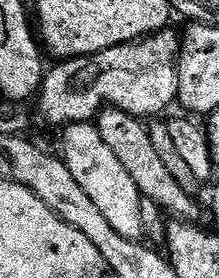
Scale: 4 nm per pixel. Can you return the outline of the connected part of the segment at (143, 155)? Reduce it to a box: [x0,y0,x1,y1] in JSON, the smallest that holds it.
[96,106,202,222]

